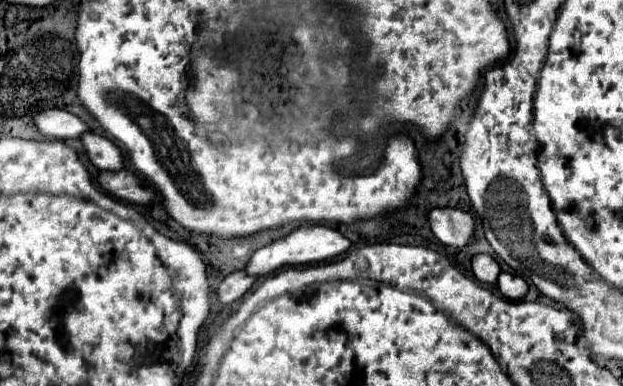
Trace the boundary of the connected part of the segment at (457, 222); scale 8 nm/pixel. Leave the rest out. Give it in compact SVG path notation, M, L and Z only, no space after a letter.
M445 207L445 209L433 209L429 213L429 223L435 233L435 237L455 249L463 249L473 233L475 233L475 219L457 207Z

